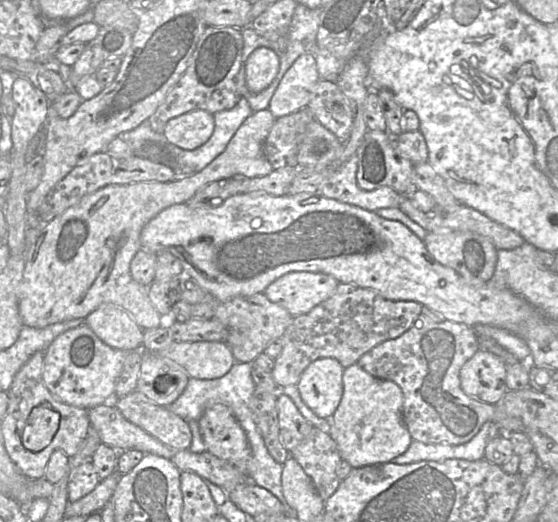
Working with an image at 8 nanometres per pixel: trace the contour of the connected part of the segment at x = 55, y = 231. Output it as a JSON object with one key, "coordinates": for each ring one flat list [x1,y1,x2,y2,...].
{"coordinates":[[267,110,253,112,239,127,226,149,201,171,181,176,168,183,146,182,112,184,86,194,49,222,43,224,37,238,23,255,25,268,19,288,18,306,23,325,32,328,46,326,75,318,85,318,102,305,114,305,130,314,143,329,164,325,165,319,149,299,149,286,136,282,130,272,132,259,141,250,140,236,144,226,161,211,188,202,205,186,235,177,256,178,269,175,273,167,263,152,263,145,276,118]]}

